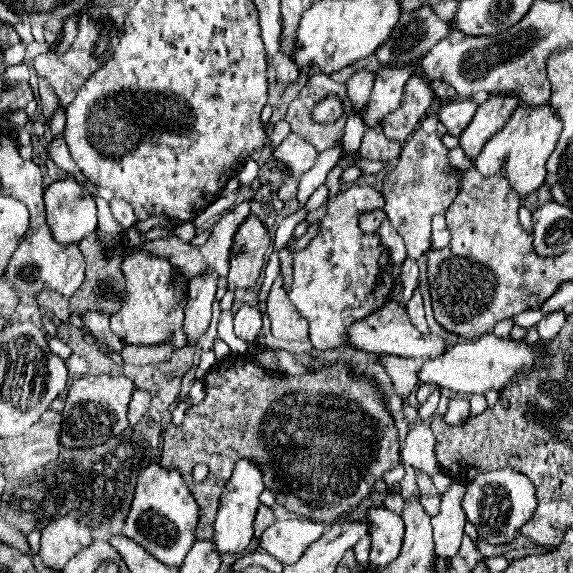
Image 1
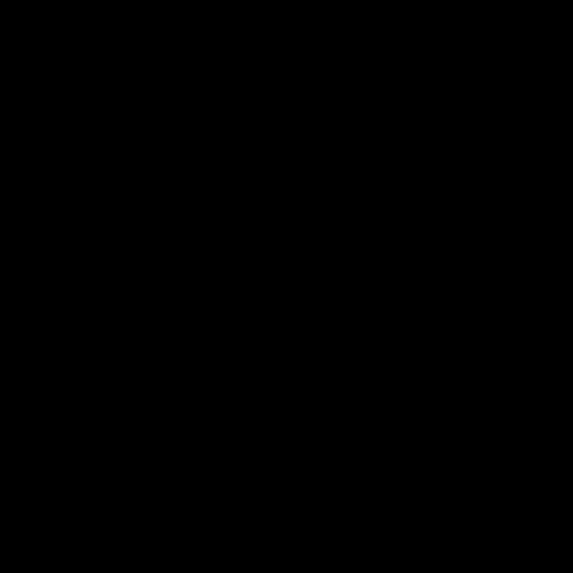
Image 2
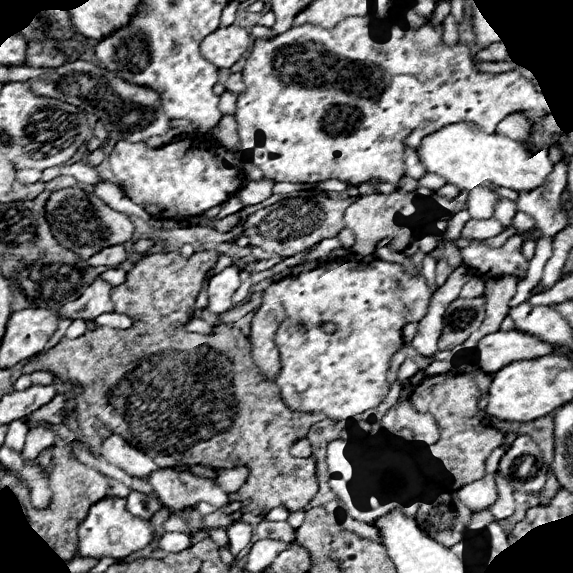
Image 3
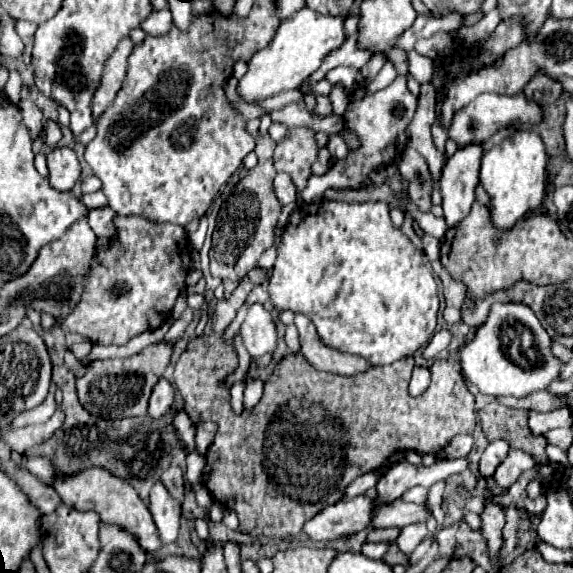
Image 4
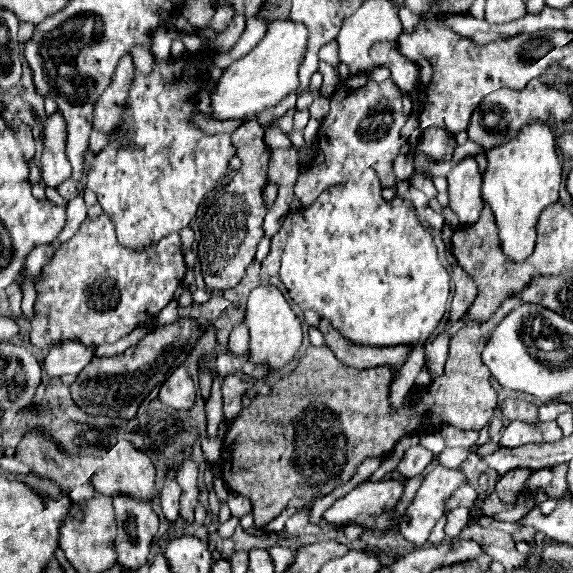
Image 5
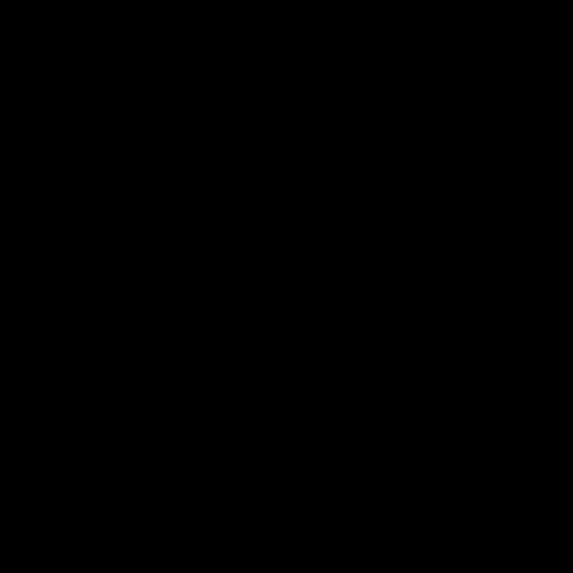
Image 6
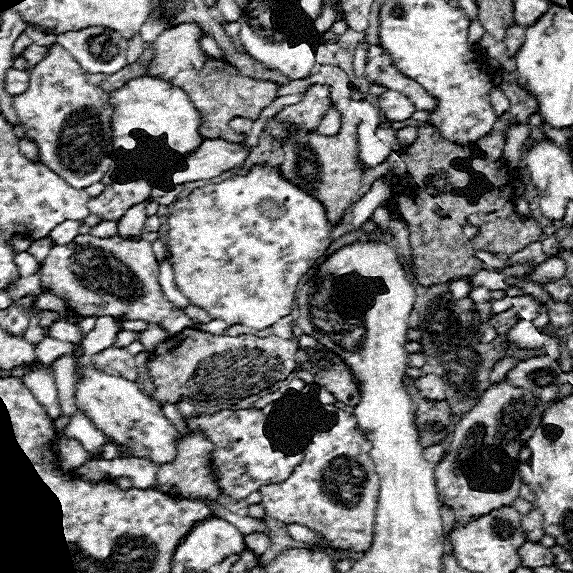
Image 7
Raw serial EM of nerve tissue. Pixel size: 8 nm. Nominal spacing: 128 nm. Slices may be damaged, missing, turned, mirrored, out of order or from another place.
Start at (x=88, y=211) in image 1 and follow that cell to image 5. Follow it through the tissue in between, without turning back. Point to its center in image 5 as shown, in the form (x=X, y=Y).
(x=56, y=168)

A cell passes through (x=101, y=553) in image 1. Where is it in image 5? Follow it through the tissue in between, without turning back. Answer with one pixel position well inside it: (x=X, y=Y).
(x=138, y=523)

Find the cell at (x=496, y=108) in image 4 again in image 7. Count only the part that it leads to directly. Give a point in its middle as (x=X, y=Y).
(x=69, y=118)

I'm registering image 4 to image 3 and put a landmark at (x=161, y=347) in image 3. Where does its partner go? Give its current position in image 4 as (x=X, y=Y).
(x=258, y=413)

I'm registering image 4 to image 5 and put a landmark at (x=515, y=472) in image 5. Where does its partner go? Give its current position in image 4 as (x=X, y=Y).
(x=504, y=482)

